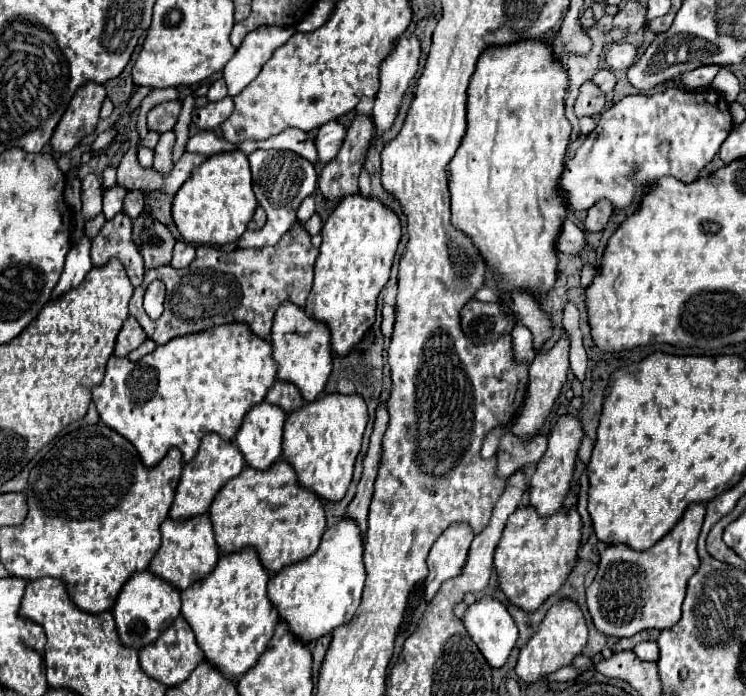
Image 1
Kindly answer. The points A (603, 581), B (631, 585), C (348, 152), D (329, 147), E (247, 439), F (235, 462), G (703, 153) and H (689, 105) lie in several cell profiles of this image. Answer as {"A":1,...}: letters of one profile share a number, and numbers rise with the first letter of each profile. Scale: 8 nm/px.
{"A":1,"B":1,"C":2,"D":3,"E":4,"F":5,"G":6,"H":6}

